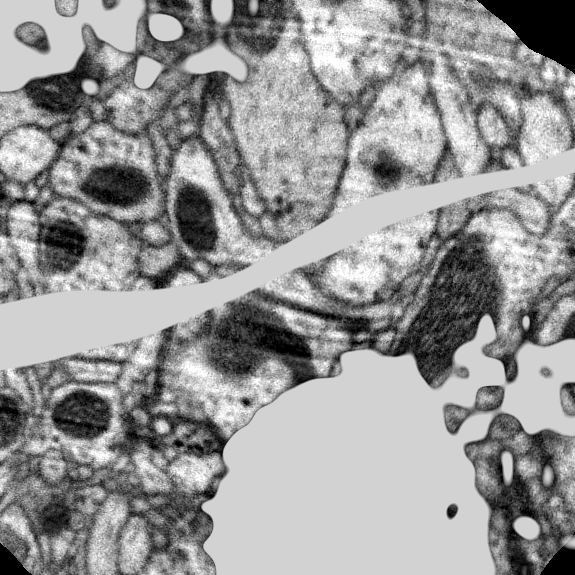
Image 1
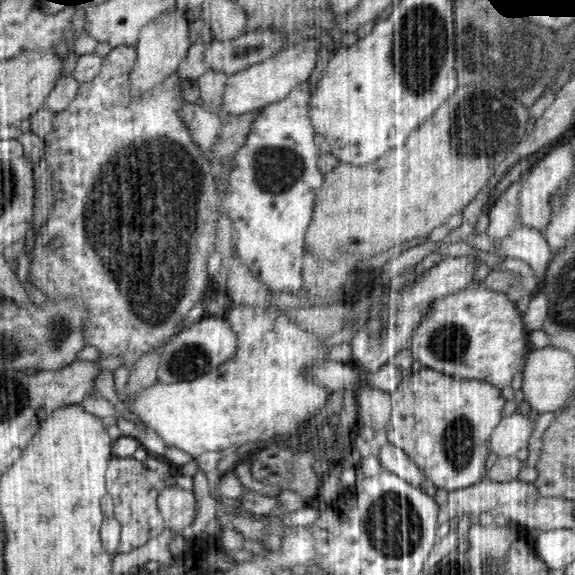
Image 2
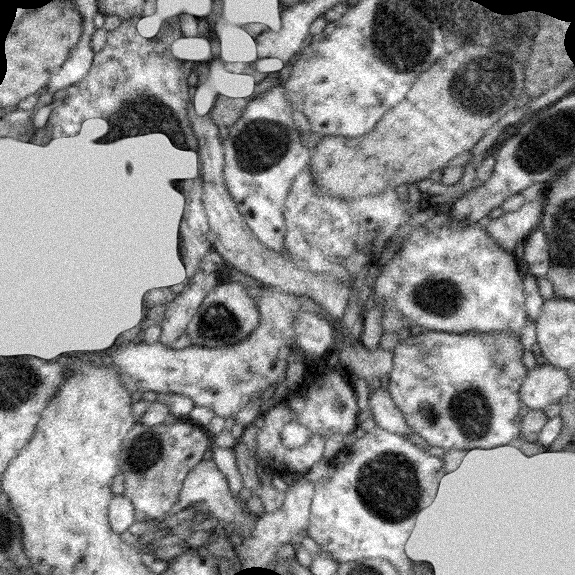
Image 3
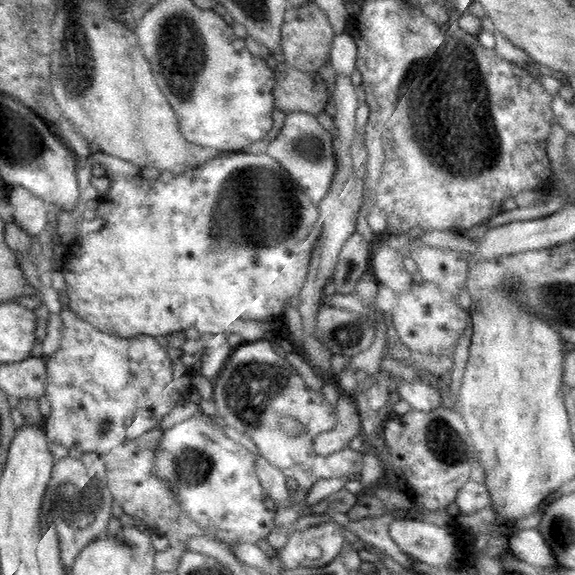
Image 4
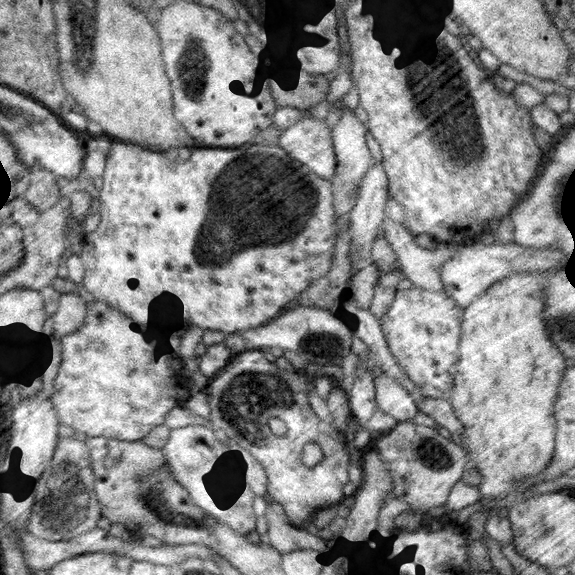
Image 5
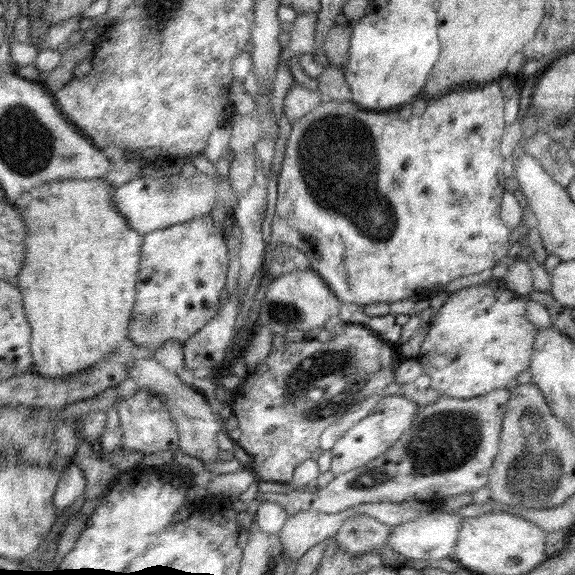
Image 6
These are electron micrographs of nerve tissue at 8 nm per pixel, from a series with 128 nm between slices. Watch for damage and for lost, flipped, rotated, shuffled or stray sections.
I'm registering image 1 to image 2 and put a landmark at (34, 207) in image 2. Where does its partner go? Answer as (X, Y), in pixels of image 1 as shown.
(548, 335)

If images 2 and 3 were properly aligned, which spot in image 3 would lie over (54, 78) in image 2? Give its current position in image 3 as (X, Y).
(62, 52)

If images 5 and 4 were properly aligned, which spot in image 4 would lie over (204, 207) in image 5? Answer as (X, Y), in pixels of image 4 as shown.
(201, 216)

